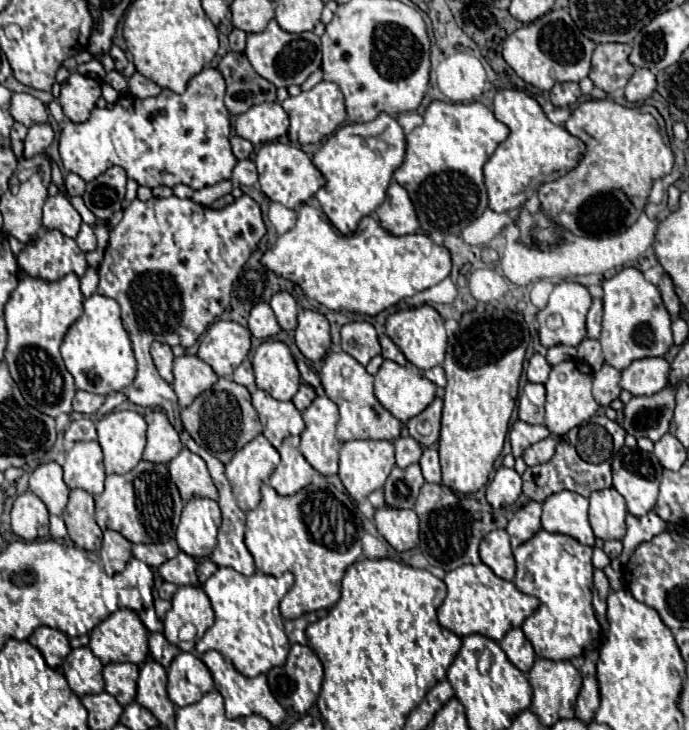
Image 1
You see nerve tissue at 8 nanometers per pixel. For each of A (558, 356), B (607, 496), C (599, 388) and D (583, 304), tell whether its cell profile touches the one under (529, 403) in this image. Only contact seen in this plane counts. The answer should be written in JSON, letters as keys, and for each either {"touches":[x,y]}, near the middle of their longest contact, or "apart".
{"A":"apart","B":"apart","C":"apart","D":"apart"}

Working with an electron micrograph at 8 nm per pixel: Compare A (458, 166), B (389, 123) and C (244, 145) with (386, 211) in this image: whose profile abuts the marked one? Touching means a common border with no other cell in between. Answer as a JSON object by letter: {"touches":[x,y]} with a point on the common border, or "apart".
{"A":{"touches":[410,201]},"B":{"touches":[384,198]},"C":"apart"}

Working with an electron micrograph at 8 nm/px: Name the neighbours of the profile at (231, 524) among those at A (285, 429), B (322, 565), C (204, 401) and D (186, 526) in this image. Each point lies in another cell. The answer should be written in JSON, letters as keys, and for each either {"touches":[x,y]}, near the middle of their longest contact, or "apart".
{"A":"apart","B":{"touches":[246,544]},"C":{"touches":[215,457]},"D":{"touches":[218,528]}}

